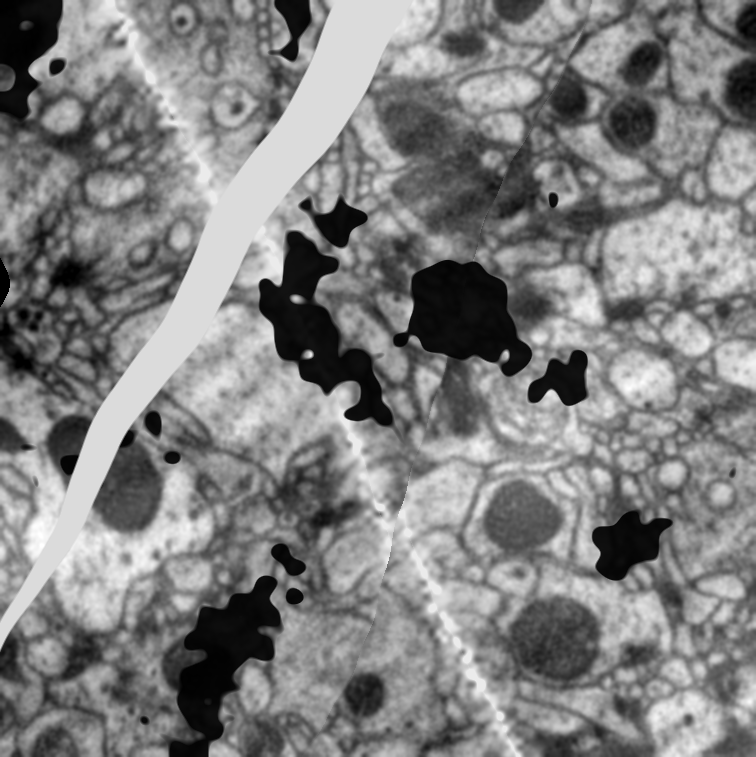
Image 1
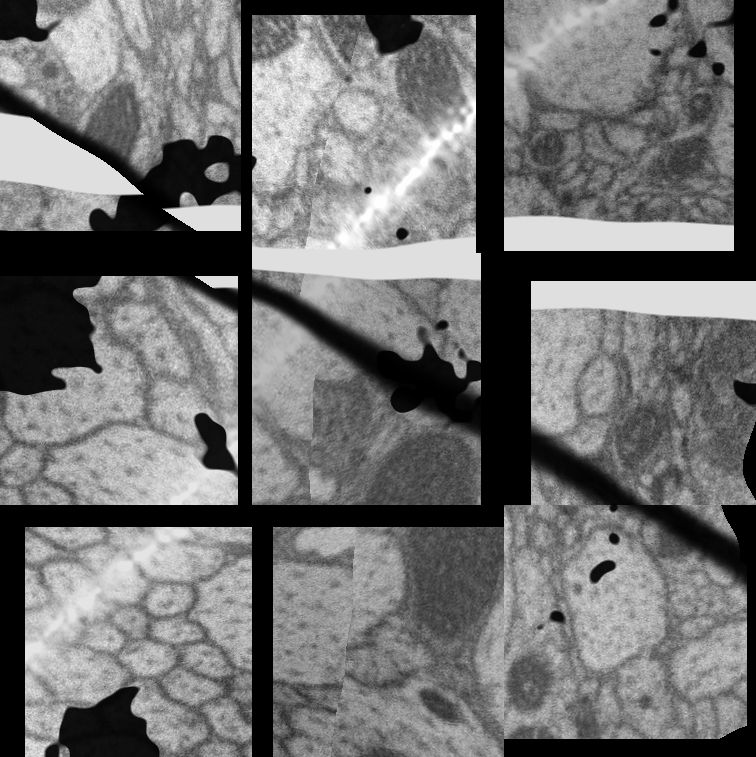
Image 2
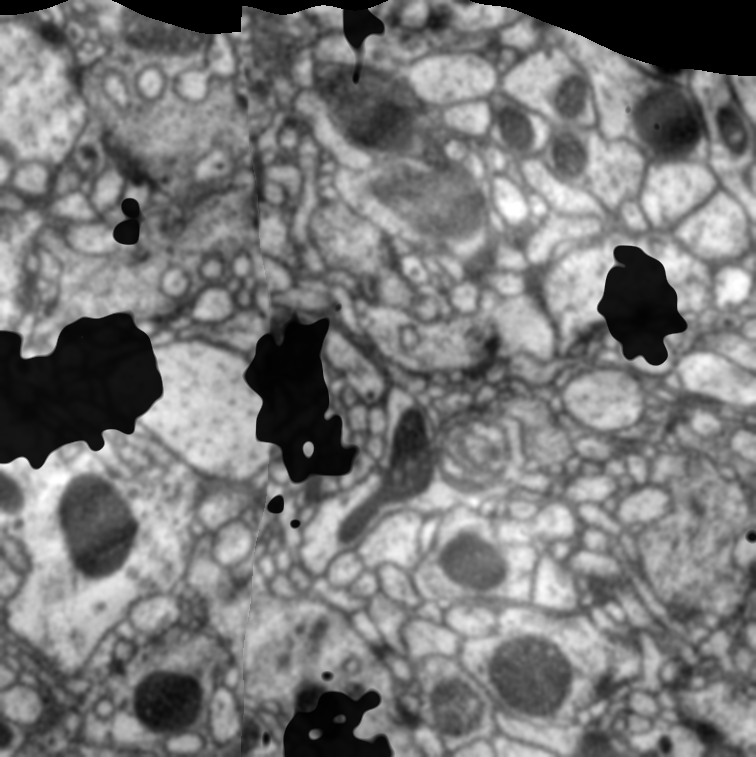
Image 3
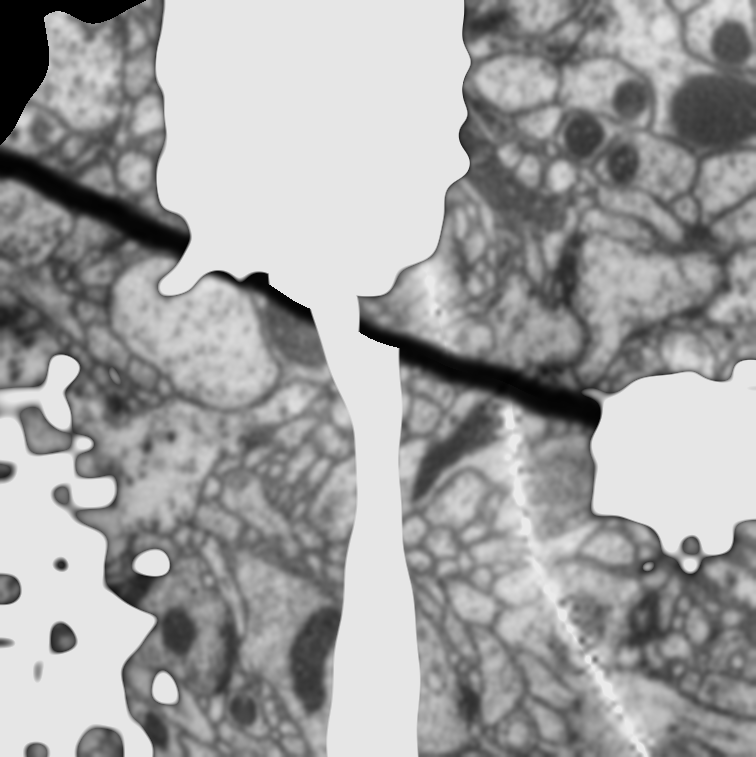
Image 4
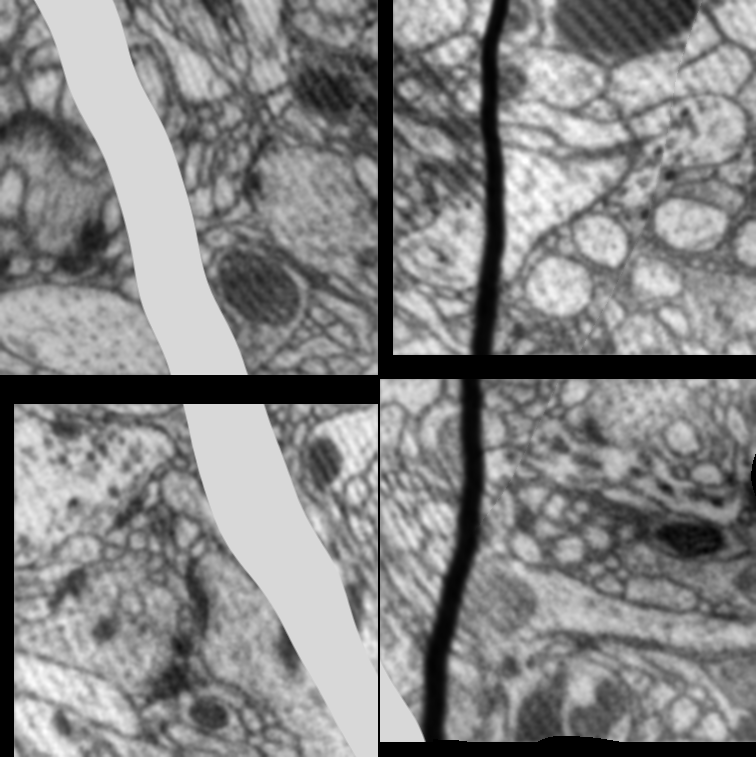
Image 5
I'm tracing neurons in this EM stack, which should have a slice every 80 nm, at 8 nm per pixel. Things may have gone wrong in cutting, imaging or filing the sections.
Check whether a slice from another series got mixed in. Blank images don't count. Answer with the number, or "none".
2

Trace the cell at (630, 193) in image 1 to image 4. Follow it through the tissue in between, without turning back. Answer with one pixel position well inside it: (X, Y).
(596, 220)

